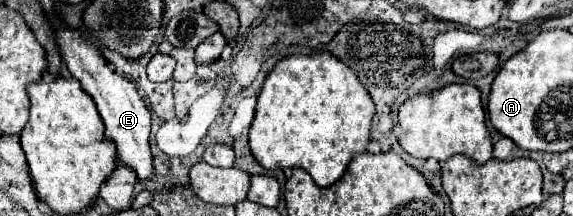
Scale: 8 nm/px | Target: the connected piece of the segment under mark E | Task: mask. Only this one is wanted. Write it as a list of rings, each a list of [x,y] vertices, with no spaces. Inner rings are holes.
[[[60,24],[60,30],[56,30],[54,36],[56,36],[56,42],[60,46],[62,58],[66,60],[70,74],[76,80],[80,80],[82,88],[94,98],[98,112],[106,126],[106,136],[110,140],[114,140],[114,144],[116,144],[118,160],[122,164],[126,164],[130,170],[134,170],[140,180],[150,180],[154,176],[152,150],[150,150],[150,142],[148,142],[152,114],[150,114],[150,108],[146,106],[146,102],[140,98],[136,86],[130,80],[112,72],[110,66],[106,64],[106,60],[102,58],[102,54],[98,52],[98,46],[92,44],[90,40],[84,40],[84,36],[78,30],[72,30],[72,28]]]

